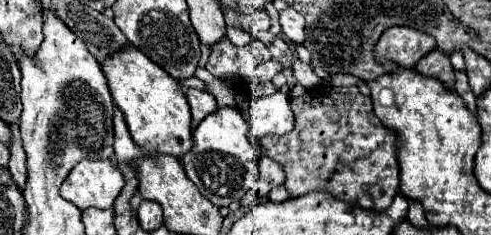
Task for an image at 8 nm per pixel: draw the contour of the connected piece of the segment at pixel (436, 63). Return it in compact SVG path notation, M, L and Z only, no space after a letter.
M436 49L430 51L424 59L418 61L418 65L414 69L420 75L428 75L428 77L442 81L446 85L446 89L454 91L454 67L442 51L436 51Z

